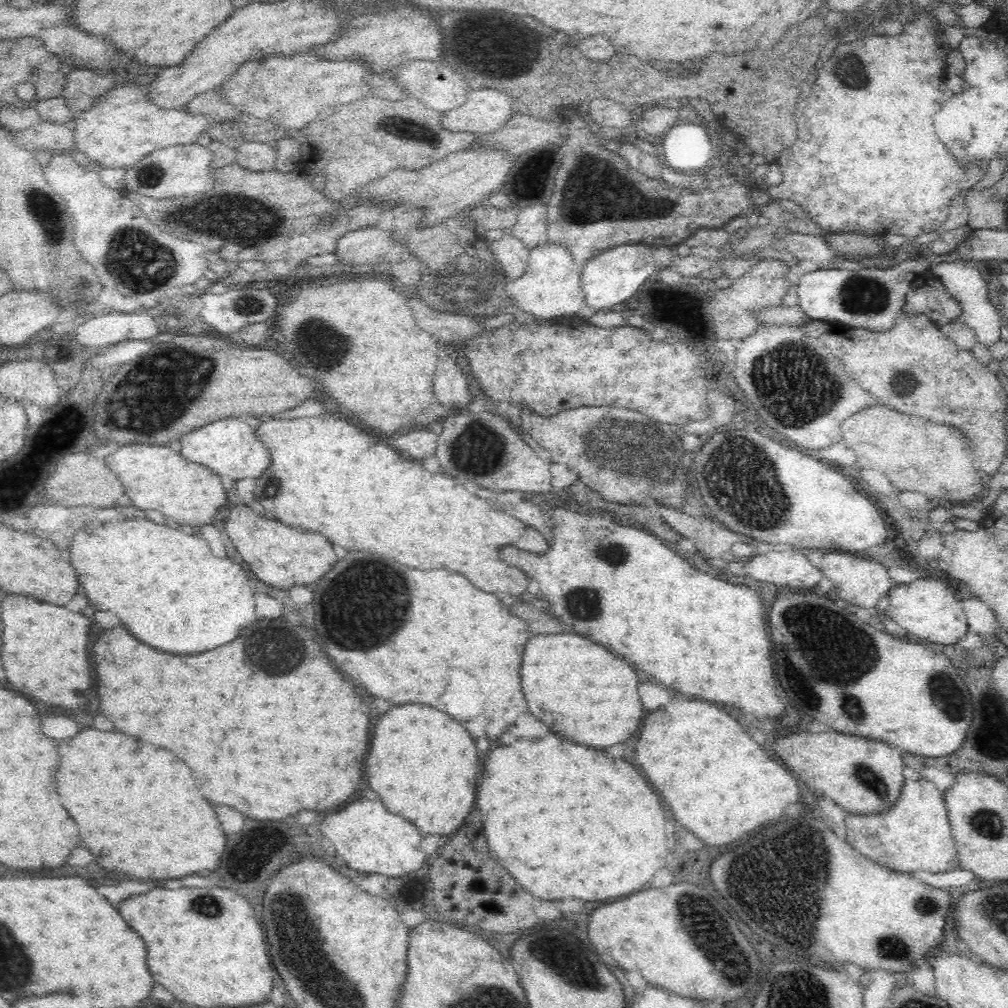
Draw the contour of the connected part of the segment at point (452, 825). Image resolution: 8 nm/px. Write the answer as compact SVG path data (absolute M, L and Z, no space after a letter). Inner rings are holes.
M410 704L408 708L394 708L388 716L390 718L386 718L386 714L380 716L380 722L372 738L372 748L366 760L370 788L380 796L388 812L402 814L408 822L418 828L422 836L439 834L445 838L454 834L469 817L470 810L474 810L476 806L476 784L478 784L476 776L480 774L480 764L472 736L446 712L422 704Z

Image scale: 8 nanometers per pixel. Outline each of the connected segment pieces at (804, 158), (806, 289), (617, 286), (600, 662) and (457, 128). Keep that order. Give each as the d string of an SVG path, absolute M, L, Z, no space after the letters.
M925 13L915 17L904 15L903 32L899 35L884 35L872 25L872 28L866 28L866 32L860 30L860 36L853 42L838 45L821 69L818 70L818 78L816 78L816 82L812 82L814 86L812 86L810 94L804 96L804 98L802 98L802 94L800 94L800 98L797 97L795 115L798 140L796 140L796 144L789 146L778 156L778 161L775 164L779 166L779 170L783 174L783 181L778 185L770 186L766 190L767 193L772 198L778 198L778 200L782 200L782 198L794 200L804 213L814 220L814 223L818 224L822 230L831 233L859 230L874 235L897 233L914 240L919 235L932 233L939 229L949 216L950 209L948 207L953 197L962 193L960 190L968 190L976 182L980 182L989 169L989 162L984 159L968 164L968 170L964 166L960 166L956 162L956 158L950 154L950 150L938 140L934 126L932 126L932 116L940 110L942 102L952 98L952 90L948 90L946 84L944 84L944 78L947 74L945 72L946 56L948 56L950 47L945 42L943 32L944 26L930 15L928 16Z
M923 256L919 260L907 260L892 268L888 268L887 263L884 266L863 267L852 272L830 267L808 272L801 276L797 284L799 306L802 306L810 319L865 328L872 332L887 332L902 313L910 282L916 274L924 272L929 266L927 256Z
M642 244L634 246L618 246L608 248L606 252L600 252L596 258L588 260L586 266L582 266L581 286L586 294L586 304L594 310L616 306L628 298L632 298L638 288L652 278L656 270L660 270L659 263L652 257L652 251Z
M540 634L526 644L524 662L522 662L522 688L530 706L530 712L542 722L550 724L552 732L566 736L568 740L592 746L608 748L618 742L626 742L638 730L642 722L644 706L638 696L636 672L620 658L610 654L604 646L590 642L576 634Z
M471 90L462 108L446 112L442 126L450 132L496 132L513 112L513 100L498 90Z

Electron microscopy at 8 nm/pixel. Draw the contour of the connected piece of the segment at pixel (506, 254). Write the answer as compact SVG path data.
M504 235L504 238L490 244L490 252L504 268L506 282L513 281L514 278L526 273L530 250L519 238Z

